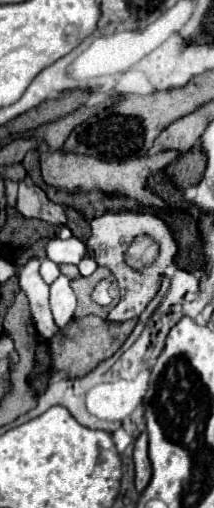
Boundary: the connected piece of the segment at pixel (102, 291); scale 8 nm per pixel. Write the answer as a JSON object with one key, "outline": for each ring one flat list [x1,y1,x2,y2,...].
{"outline":[[101,280,97,286,95,286,95,290,93,290,93,300,97,302,97,304,101,304,101,306,107,306,107,304,111,304,111,294,109,294,109,288,111,288,111,282,109,280]]}

